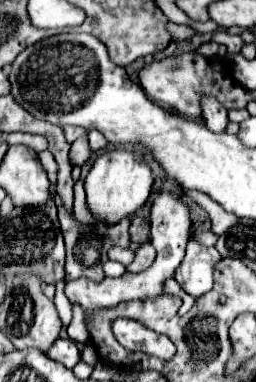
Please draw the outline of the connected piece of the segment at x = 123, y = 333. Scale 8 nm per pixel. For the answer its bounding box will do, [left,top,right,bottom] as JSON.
[112,319,176,359]

